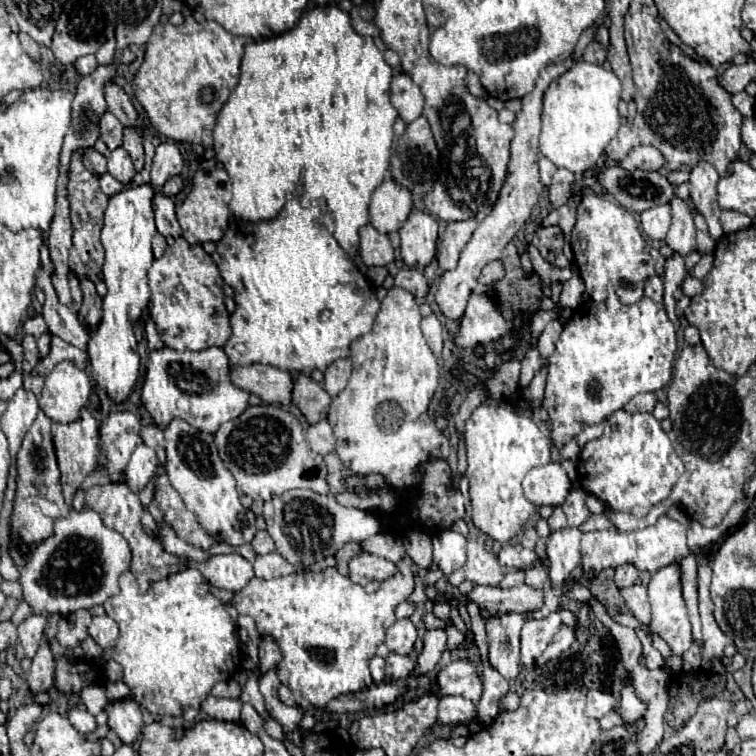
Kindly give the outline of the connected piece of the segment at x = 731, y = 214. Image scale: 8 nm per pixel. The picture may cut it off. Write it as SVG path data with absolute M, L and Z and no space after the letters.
M724 210L720 214L720 224L722 224L726 234L732 234L732 232L738 232L742 228L748 228L752 224L752 220L746 214L740 214L734 210Z

